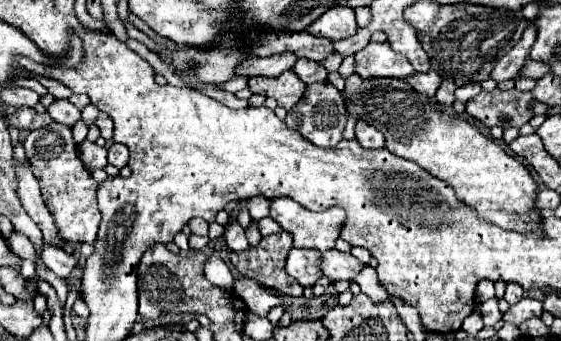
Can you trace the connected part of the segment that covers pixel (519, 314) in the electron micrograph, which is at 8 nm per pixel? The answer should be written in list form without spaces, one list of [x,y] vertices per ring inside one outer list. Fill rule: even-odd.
[[[523,297],[517,305],[511,305],[509,307],[509,311],[503,315],[503,321],[521,325],[523,321],[527,321],[531,317],[541,317],[541,313],[543,313],[543,303],[541,301]]]

